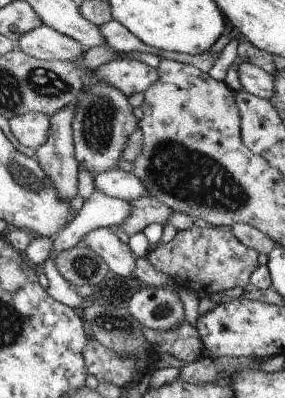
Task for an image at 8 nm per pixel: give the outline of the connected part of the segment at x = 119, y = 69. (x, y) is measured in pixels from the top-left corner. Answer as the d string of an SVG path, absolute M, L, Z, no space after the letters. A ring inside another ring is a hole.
M113 59L102 64L94 70L94 80L105 83L122 92L127 98L136 92L145 92L151 84L158 79L159 73L156 68L147 64L130 59Z

